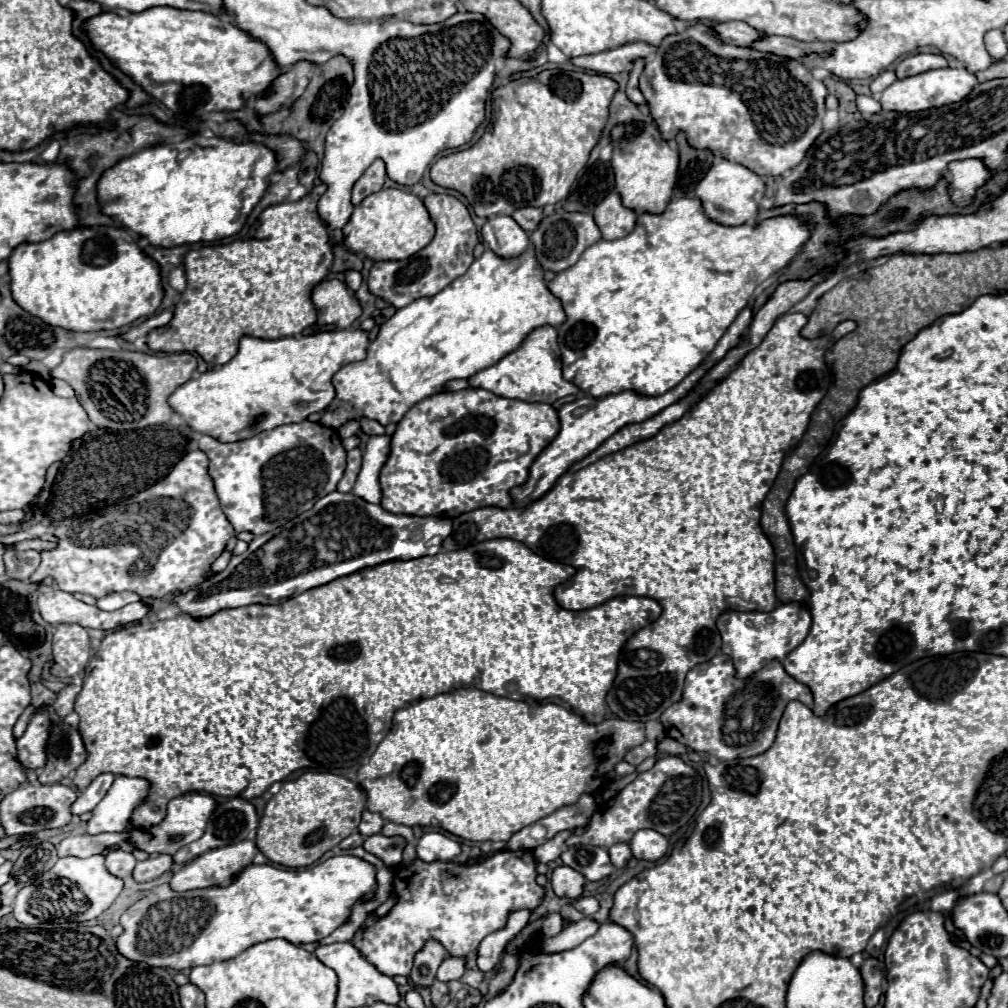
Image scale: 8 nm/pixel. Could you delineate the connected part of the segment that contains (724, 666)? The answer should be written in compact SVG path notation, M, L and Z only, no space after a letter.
M716 655L688 671L682 701L670 705L660 715L660 723L668 737L696 753L708 753L720 761L754 757L774 743L778 721L792 699L812 705L810 689L792 679L780 661L774 659L748 679L738 679L732 659Z

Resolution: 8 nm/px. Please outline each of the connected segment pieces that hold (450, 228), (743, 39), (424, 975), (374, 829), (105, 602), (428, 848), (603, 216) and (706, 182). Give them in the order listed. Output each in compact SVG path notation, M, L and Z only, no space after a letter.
M428 195L424 205L436 223L434 239L420 249L416 255L402 261L376 261L368 275L368 289L372 295L388 301L396 309L402 309L416 301L418 297L432 297L450 285L456 277L468 271L468 265L474 261L472 251L478 243L478 229L462 201L454 195Z
M742 21L718 23L712 29L716 31L716 35L718 35L720 41L732 43L732 45L744 45L744 47L750 47L752 41L756 41L758 37L762 37L762 33L756 33L756 29L752 29L750 25L744 25Z
M428 939L414 957L414 967L410 973L410 979L414 981L414 985L426 985L426 987L432 985L432 981L436 979L436 971L446 955L448 951L442 947L440 941Z
M366 809L366 811L362 813L362 821L360 821L360 825L358 825L358 831L360 831L364 837L368 837L368 835L372 835L372 833L380 833L382 825L384 825L384 819L382 819L378 813L372 813L372 811Z
M112 593L108 597L98 599L96 605L102 611L116 611L116 609L120 609L120 607L124 607L124 605L128 605L132 601L140 601L140 597L136 593Z
M432 831L424 833L416 845L418 859L422 861L450 861L456 855L460 855L460 843L446 837L444 833Z
M616 191L606 195L594 211L594 221L602 231L604 239L626 237L636 225L636 211L622 205L622 199Z
M716 159L704 179L696 187L696 197L702 201L702 207L706 215L722 225L742 225L748 223L750 219L756 219L758 215L758 203L762 201L766 191L764 179L750 171L748 167L728 161L728 159Z

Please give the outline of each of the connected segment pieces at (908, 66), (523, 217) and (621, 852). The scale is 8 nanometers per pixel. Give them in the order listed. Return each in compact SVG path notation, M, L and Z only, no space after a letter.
M916 53L910 55L906 59L902 59L896 65L896 75L898 79L916 75L916 73L924 73L928 69L940 69L940 67L948 67L948 61L944 55L934 55L934 53Z
M522 207L522 209L516 209L516 213L512 213L512 217L516 219L516 223L522 229L534 231L538 227L538 223L544 219L544 211L540 207Z
M616 843L616 845L612 845L612 847L608 849L608 853L610 853L612 863L614 863L618 869L626 867L626 863L628 863L630 857L632 857L628 843Z

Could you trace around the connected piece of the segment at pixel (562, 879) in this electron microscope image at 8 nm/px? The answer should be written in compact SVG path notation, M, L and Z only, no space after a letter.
M560 865L552 871L550 883L554 887L554 893L558 897L570 897L576 899L582 895L582 887L584 887L584 877L580 873L576 873L572 867L568 865Z

